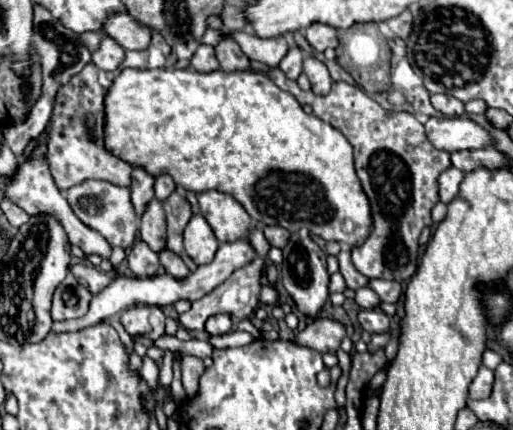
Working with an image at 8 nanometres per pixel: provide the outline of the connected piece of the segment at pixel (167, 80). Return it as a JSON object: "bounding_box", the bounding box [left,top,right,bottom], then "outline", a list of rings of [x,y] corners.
{"bounding_box":[105,68,373,246],"outline":[[[125,68],[105,94],[105,150],[139,166],[151,176],[169,174],[175,184],[191,192],[227,192],[253,220],[277,224],[295,232],[307,226],[323,240],[361,246],[373,228],[371,204],[353,168],[353,148],[331,124],[303,112],[291,94],[277,88],[261,72],[201,74],[193,68]]]}

